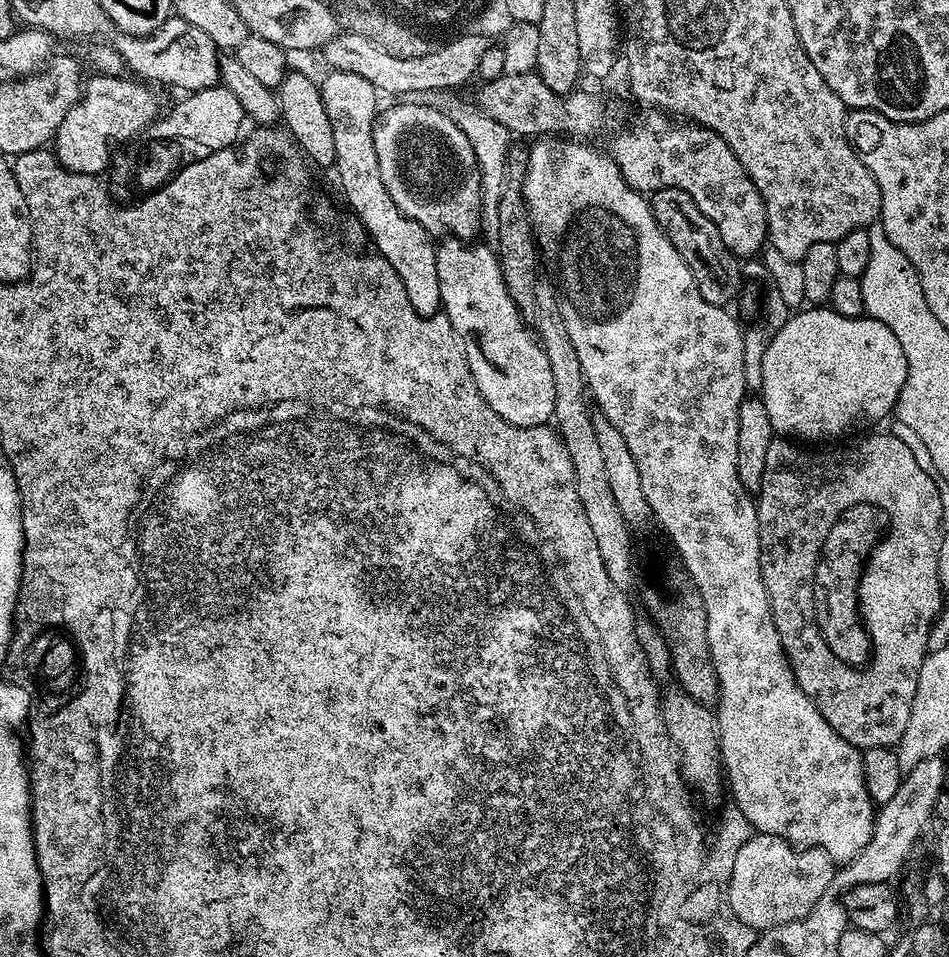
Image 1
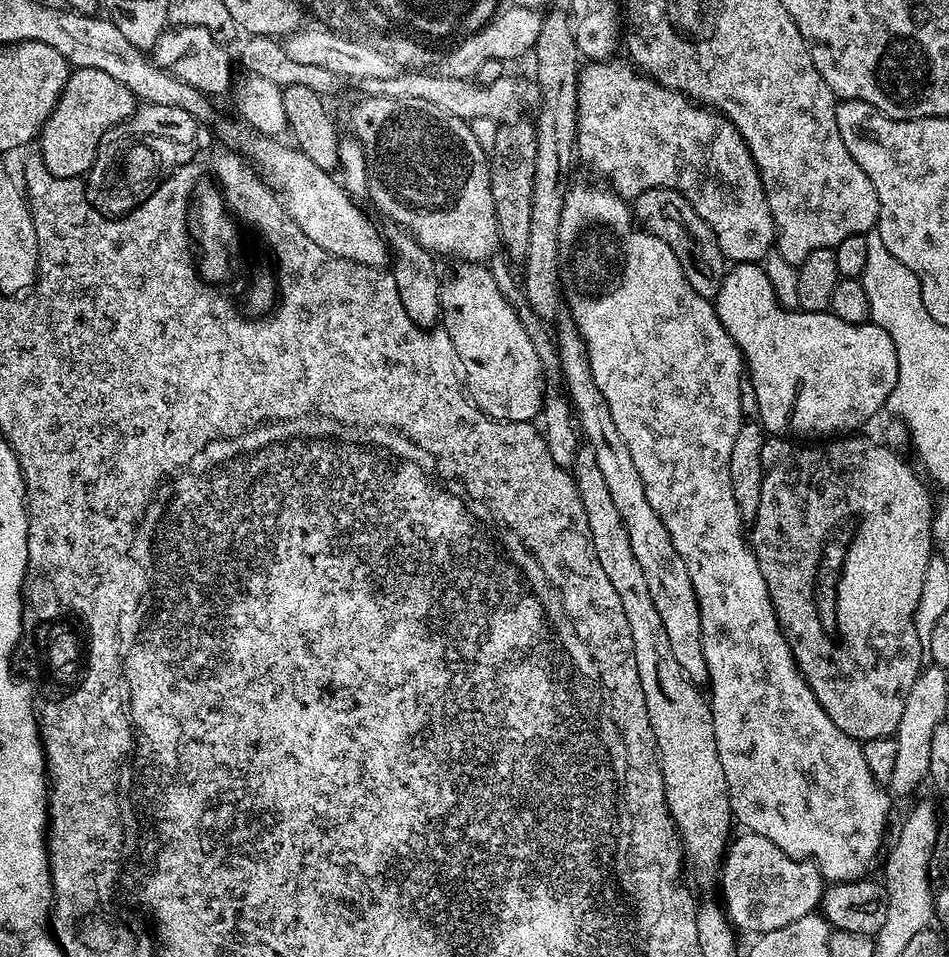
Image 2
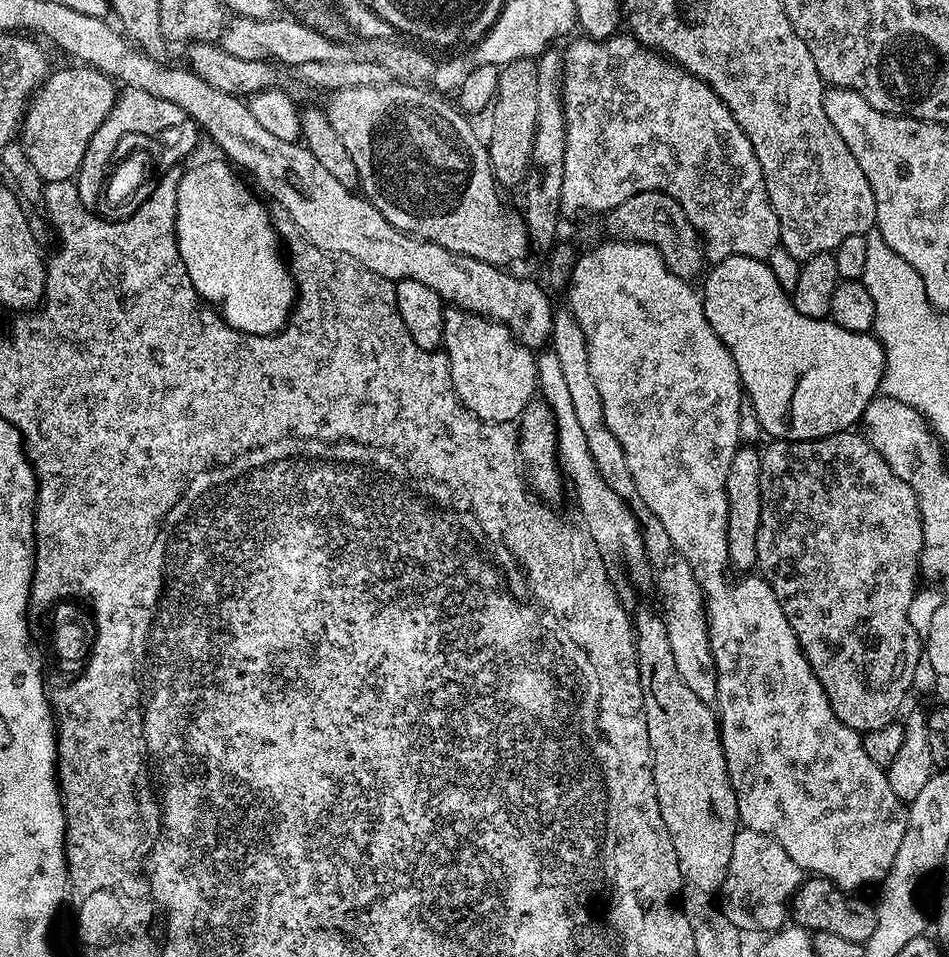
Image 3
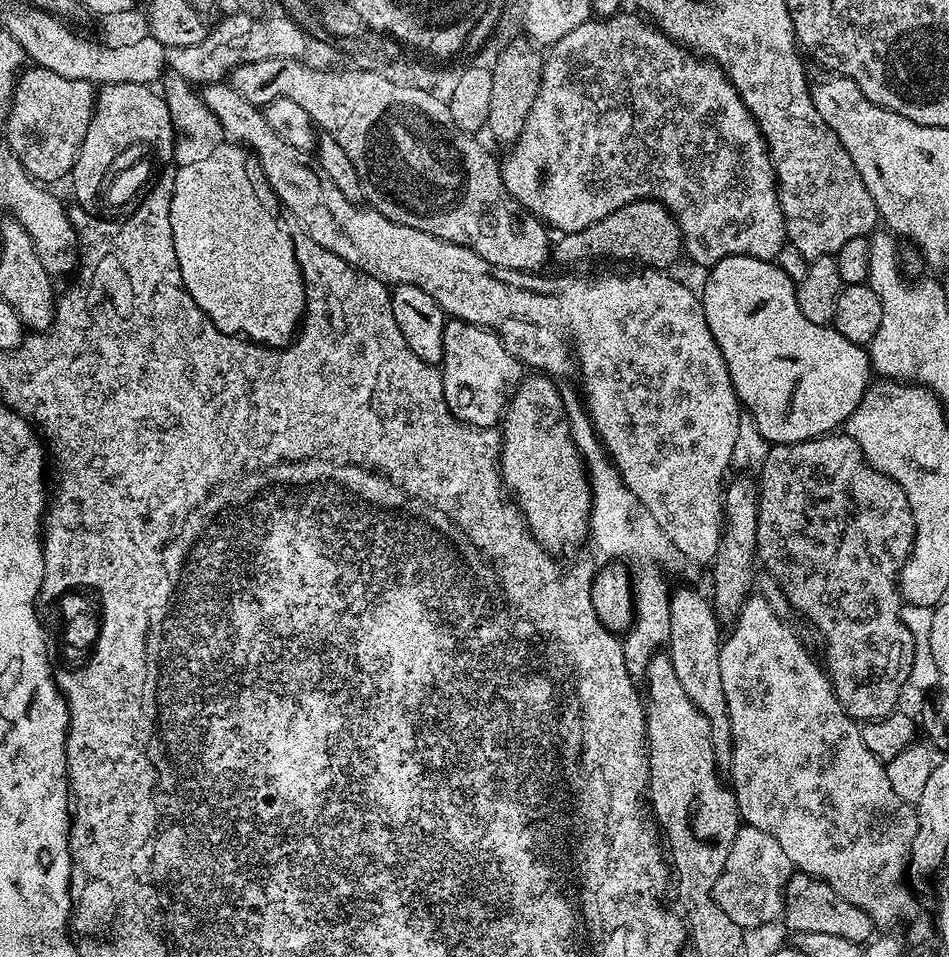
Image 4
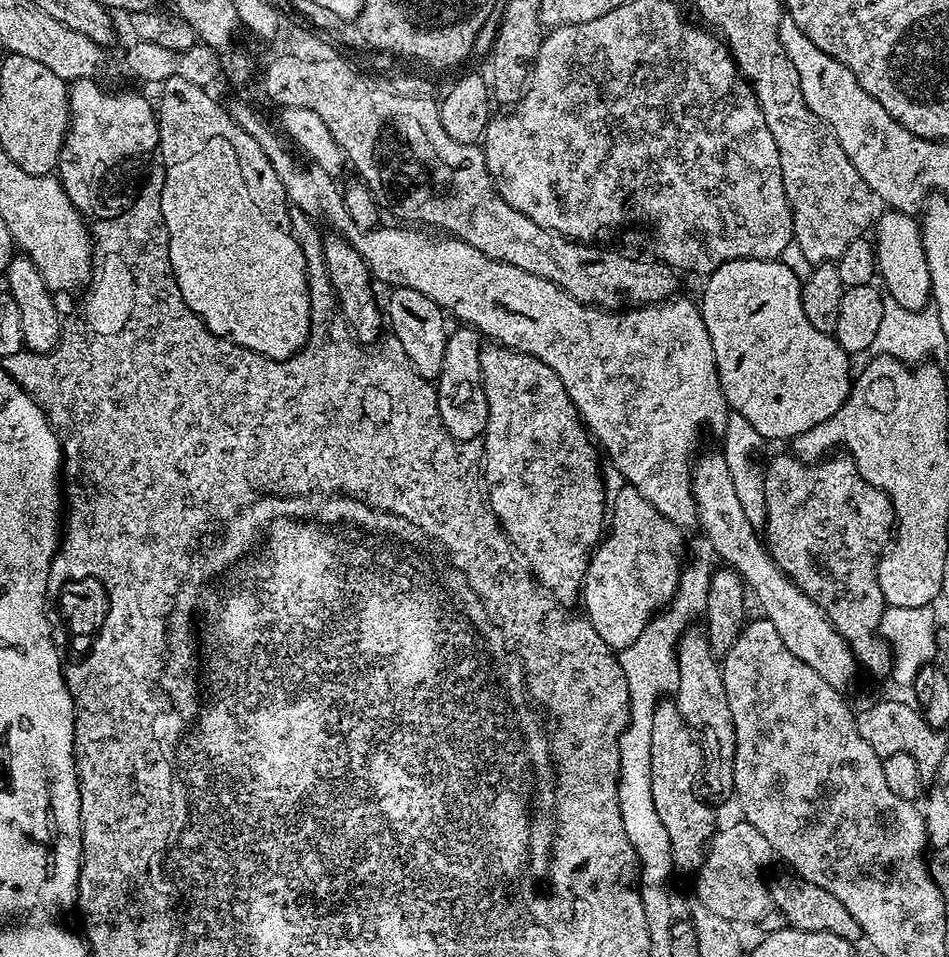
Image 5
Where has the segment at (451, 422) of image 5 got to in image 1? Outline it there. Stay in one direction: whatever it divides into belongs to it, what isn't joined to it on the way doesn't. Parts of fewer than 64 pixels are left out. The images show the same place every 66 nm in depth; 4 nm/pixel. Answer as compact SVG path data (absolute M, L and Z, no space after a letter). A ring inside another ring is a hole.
M444 238L439 241L436 257L442 312L450 318L454 330L460 335L470 374L482 398L490 406L490 410L494 410L494 414L506 418L506 422L514 426L539 428L547 425L554 416L554 374L550 374L550 362L544 349L534 339L533 333L524 329L525 317L520 315L506 290L500 260L495 251L484 242Z

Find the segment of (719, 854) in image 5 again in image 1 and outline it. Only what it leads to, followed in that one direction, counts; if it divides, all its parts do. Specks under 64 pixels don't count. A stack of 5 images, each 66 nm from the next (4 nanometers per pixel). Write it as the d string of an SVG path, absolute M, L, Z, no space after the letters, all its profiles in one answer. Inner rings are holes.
M753 834L748 841L742 846L742 850L738 850L738 855L734 857L734 870L730 874L730 882L726 889L726 904L730 909L731 915L737 916L746 926L757 930L767 930L777 928L783 924L789 924L795 920L800 920L806 914L810 914L810 910L822 898L822 894L830 891L832 886L832 873L834 871L834 862L826 854L826 850L821 848L800 848L797 850L793 845L787 844L782 838L777 836L765 836L763 834Z

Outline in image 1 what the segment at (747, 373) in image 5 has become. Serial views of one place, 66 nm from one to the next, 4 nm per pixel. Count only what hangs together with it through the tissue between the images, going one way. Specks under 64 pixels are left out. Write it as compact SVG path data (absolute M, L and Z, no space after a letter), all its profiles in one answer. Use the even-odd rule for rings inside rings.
M808 306L789 315L785 323L771 333L771 339L765 348L765 356L762 358L762 382L758 396L764 401L766 412L770 416L770 425L776 434L784 438L795 438L800 442L820 442L820 439L832 442L835 441L832 440L835 436L844 436L855 428L864 428L867 424L876 424L887 416L891 417L898 402L898 394L902 394L907 369L906 354L902 354L902 346L898 343L898 338L894 338L894 330L890 330L890 326L873 320L867 314L846 318L827 306Z

